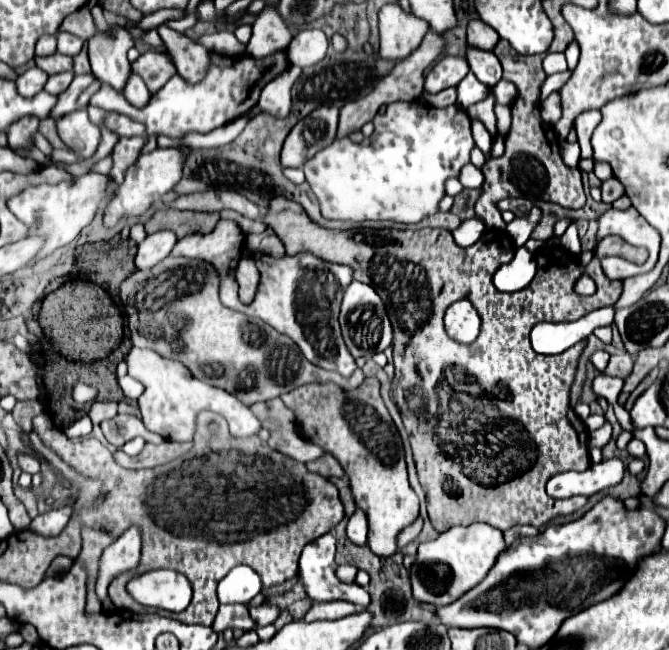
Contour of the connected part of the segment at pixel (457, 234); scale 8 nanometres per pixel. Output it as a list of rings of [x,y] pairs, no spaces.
[[[468,218],[468,220],[462,220],[462,224],[452,232],[454,234],[454,240],[458,246],[466,248],[466,246],[472,246],[484,232],[484,226],[478,218]]]

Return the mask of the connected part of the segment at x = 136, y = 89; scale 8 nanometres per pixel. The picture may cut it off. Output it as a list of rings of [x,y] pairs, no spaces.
[[[136,72],[130,74],[130,78],[128,78],[126,86],[124,86],[124,96],[126,96],[126,100],[128,100],[130,104],[134,104],[134,106],[144,106],[144,104],[148,102],[150,92],[148,92],[146,84],[142,82],[142,78],[140,78]]]

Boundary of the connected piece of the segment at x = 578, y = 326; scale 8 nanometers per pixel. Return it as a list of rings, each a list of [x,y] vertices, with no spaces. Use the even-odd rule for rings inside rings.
[[[614,308],[594,310],[580,320],[568,324],[536,324],[532,328],[532,348],[538,354],[560,354],[576,342],[588,338],[596,328],[610,326],[614,320]]]

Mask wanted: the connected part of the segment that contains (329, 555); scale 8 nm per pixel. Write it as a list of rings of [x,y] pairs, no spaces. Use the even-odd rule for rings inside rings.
[[[326,532],[326,536],[320,536],[316,538],[314,542],[306,544],[304,550],[302,550],[302,556],[300,556],[300,578],[306,586],[306,592],[308,592],[308,598],[314,600],[314,602],[328,602],[328,600],[346,600],[346,602],[352,602],[360,608],[366,608],[370,604],[370,594],[366,588],[358,586],[358,584],[344,584],[336,578],[334,574],[334,554],[336,554],[336,538],[332,532]]]

